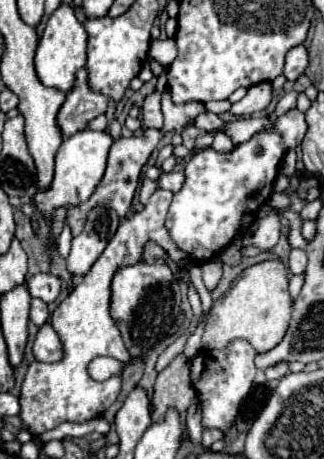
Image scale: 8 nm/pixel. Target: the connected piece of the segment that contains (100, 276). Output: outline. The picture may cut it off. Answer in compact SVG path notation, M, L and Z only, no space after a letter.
M158 189L146 203L146 207L138 213L132 213L124 217L118 225L116 235L104 249L104 253L98 257L98 261L92 265L90 273L82 279L82 283L56 307L56 311L50 317L52 327L60 335L64 343L64 357L58 363L30 363L26 379L22 383L22 421L30 427L34 435L40 435L48 429L58 427L64 421L84 423L94 417L100 417L118 397L120 393L120 379L108 379L108 381L94 381L88 375L88 363L98 355L116 357L122 361L130 361L130 353L124 347L122 335L116 327L116 321L110 315L110 303L112 303L112 277L118 269L136 265L144 261L144 245L148 241L158 243L166 253L168 259L180 267L188 265L190 257L186 251L182 251L170 237L168 229L164 227L164 219L168 213L168 205L172 201L172 193Z

